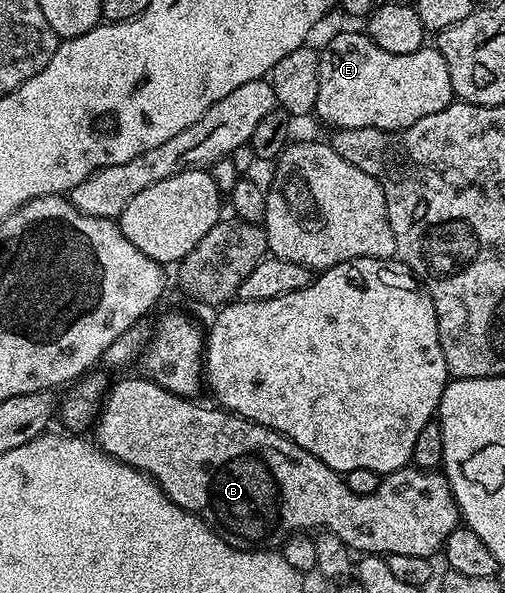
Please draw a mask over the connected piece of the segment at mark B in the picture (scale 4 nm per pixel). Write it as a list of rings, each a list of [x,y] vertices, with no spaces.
[[[147,376],[144,377],[124,377],[117,385],[115,382],[109,388],[104,398],[104,404],[100,407],[100,415],[94,422],[95,444],[103,453],[109,453],[114,459],[118,459],[122,463],[134,467],[139,473],[145,473],[147,477],[151,477],[155,485],[159,487],[160,492],[166,494],[178,507],[182,507],[193,517],[205,521],[214,530],[217,538],[225,541],[231,549],[276,551],[279,550],[291,533],[324,530],[334,532],[339,539],[342,539],[344,544],[348,545],[350,550],[361,549],[359,552],[364,555],[393,553],[394,555],[418,555],[419,557],[431,558],[432,553],[439,554],[443,550],[447,543],[447,537],[461,524],[460,508],[456,506],[452,489],[448,486],[448,478],[444,476],[443,472],[431,473],[428,469],[412,469],[413,467],[395,469],[393,473],[387,474],[381,480],[379,487],[370,495],[354,495],[354,491],[350,491],[350,487],[346,487],[341,474],[334,472],[330,467],[326,467],[326,463],[322,463],[317,457],[310,455],[302,447],[298,447],[289,437],[284,437],[281,433],[276,433],[272,429],[262,427],[253,421],[247,421],[245,417],[237,417],[236,414],[229,413],[223,407],[213,407],[211,404],[209,404],[210,406],[199,405],[199,400],[174,395],[163,389],[158,382],[149,379]]]

